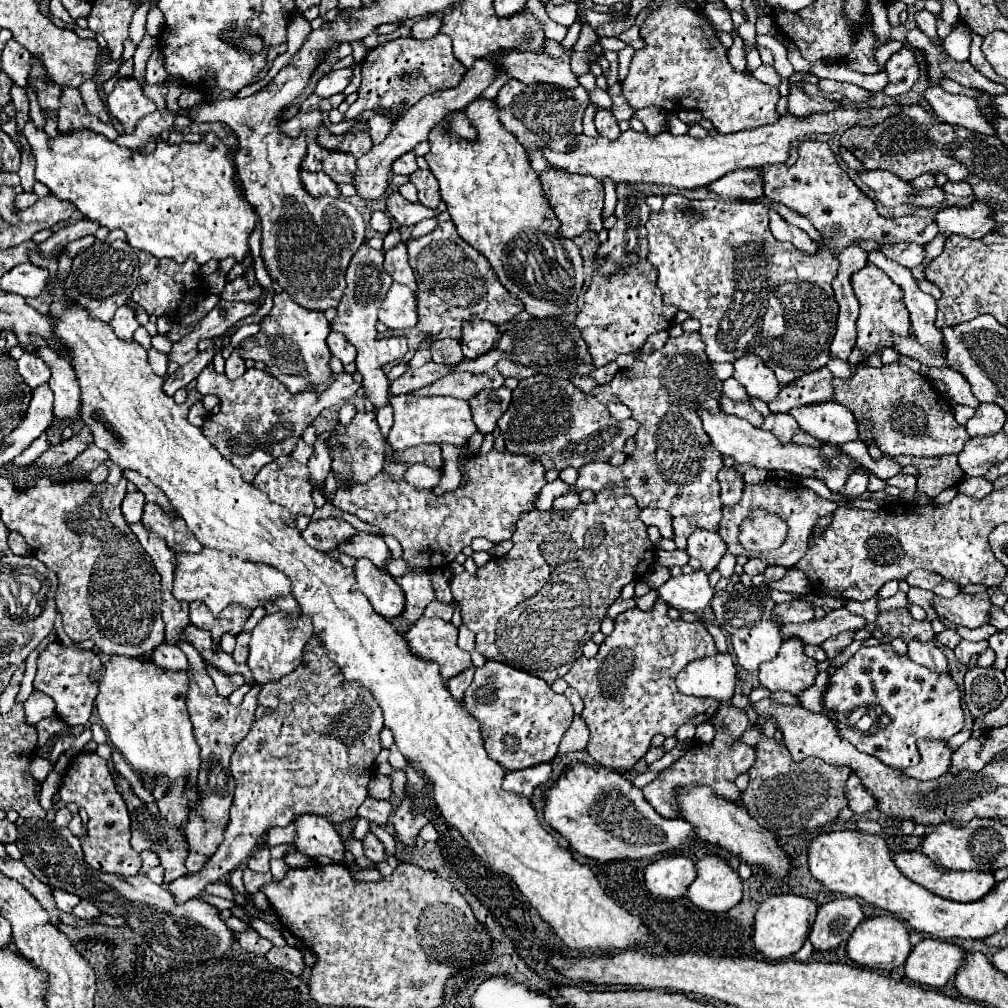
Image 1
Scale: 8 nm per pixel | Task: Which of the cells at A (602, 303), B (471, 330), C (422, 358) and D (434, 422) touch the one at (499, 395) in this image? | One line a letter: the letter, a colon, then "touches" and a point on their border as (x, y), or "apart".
A: apart
B: apart
C: apart
D: touches (472, 416)

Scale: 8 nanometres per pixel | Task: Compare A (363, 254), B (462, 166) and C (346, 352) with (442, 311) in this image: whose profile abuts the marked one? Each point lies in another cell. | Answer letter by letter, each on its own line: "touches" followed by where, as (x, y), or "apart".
A: touches (406, 351)
B: touches (488, 262)
C: apart

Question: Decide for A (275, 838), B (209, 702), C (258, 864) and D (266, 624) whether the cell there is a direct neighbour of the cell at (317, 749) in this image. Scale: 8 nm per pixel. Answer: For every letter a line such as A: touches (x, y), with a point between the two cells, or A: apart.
A: touches (275, 826)
B: touches (232, 776)
C: touches (255, 850)
D: touches (293, 670)

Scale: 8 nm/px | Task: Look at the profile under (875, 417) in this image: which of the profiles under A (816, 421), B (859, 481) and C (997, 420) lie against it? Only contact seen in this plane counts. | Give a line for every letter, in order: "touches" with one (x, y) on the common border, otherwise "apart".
A: touches (851, 413)
B: apart
C: touches (966, 432)

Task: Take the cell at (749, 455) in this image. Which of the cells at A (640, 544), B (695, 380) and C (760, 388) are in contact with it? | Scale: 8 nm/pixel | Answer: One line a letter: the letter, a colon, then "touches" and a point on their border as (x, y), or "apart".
A: apart
B: touches (710, 438)
C: apart

